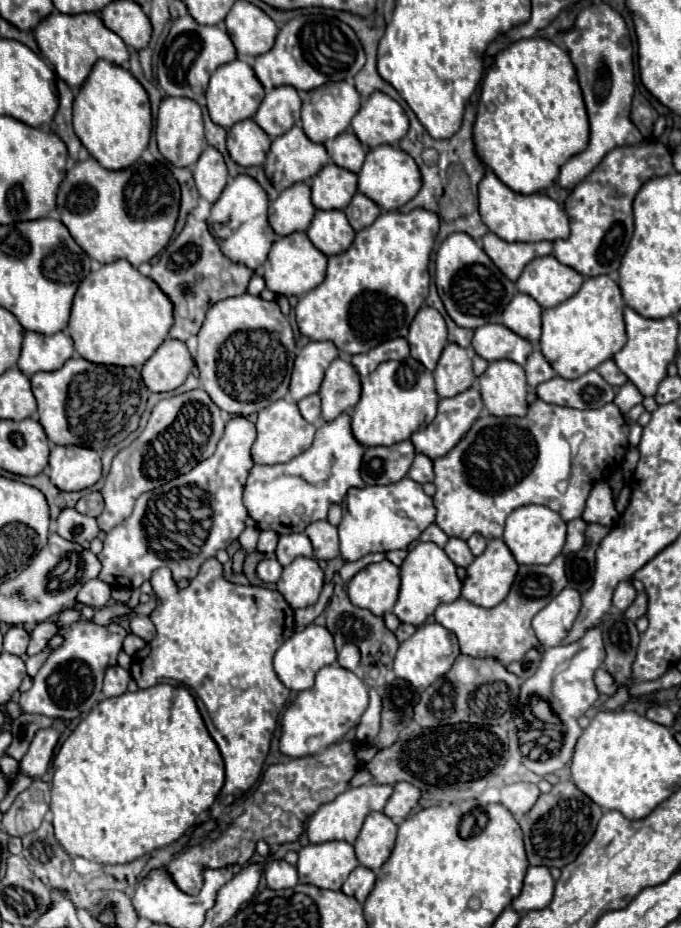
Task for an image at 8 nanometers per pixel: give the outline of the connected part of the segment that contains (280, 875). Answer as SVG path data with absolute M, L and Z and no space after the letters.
M272 860L266 870L264 870L266 882L272 890L282 890L282 888L294 888L298 884L298 872L296 866L288 864L286 860Z

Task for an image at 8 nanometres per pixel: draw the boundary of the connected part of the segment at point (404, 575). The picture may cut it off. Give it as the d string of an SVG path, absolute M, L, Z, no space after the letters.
M418 542L408 552L408 556L400 566L400 578L402 578L400 594L392 612L400 618L400 622L414 626L424 624L426 618L434 614L436 606L444 602L454 602L460 596L460 588L462 588L462 582L456 576L456 566L446 556L446 552L434 542Z

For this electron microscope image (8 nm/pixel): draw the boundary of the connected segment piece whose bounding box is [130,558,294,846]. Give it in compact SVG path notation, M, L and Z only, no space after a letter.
M216 558L206 560L186 588L178 588L170 568L154 570L150 584L158 600L158 606L150 612L156 638L134 654L130 672L142 688L156 684L156 678L172 678L192 688L228 742L222 750L226 782L210 808L210 818L194 832L190 840L190 846L194 846L216 826L216 816L236 800L238 790L250 790L262 774L278 714L290 696L290 690L274 672L272 658L284 640L294 634L294 610L276 590L228 582Z

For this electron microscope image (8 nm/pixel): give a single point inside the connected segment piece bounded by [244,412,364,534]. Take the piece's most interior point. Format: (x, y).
(287, 497)

